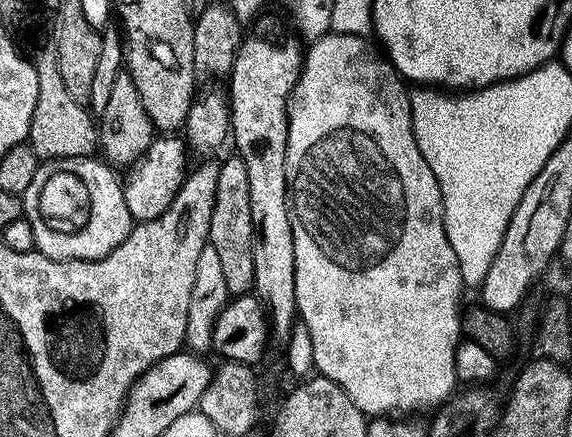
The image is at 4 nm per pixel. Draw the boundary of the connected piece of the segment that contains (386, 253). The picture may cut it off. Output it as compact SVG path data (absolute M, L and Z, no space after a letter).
M334 31L306 45L299 77L295 89L291 92L291 102L287 105L285 158L287 199L291 206L295 255L295 306L298 319L309 330L313 346L314 371L341 386L367 418L399 414L395 412L419 412L422 408L435 410L451 399L457 388L455 349L461 342L459 295L465 291L461 270L457 266L457 254L453 254L453 246L449 246L449 238L445 234L443 199L439 183L433 170L429 170L429 162L425 162L417 146L417 138L413 134L408 85L386 55L380 54L377 48L375 53L374 47L376 48L376 45L370 39Z

